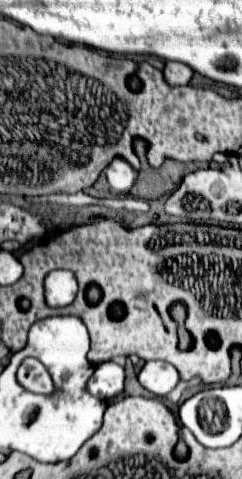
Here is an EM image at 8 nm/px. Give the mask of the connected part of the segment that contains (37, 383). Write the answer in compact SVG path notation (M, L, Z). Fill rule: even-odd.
M24 359L16 371L16 379L18 383L32 393L52 393L54 385L50 381L50 375L46 371L46 367L42 367L42 363L38 359Z

